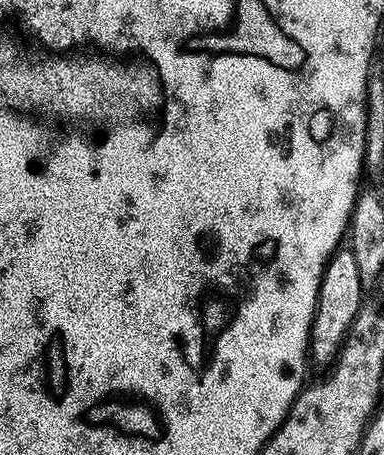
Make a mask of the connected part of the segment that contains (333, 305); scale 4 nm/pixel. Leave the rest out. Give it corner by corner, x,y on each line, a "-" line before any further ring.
341,247
333,253
324,267
322,283
318,291
318,303
312,320
312,336
310,338
310,361
313,366
328,367
340,355
340,348
352,330
354,319
358,315
360,305
366,299
364,280
358,275
358,266
352,250

